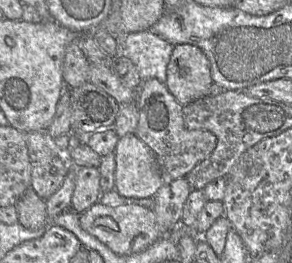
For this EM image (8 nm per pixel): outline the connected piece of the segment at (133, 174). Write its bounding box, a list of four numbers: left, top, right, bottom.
[114,133,163,198]

